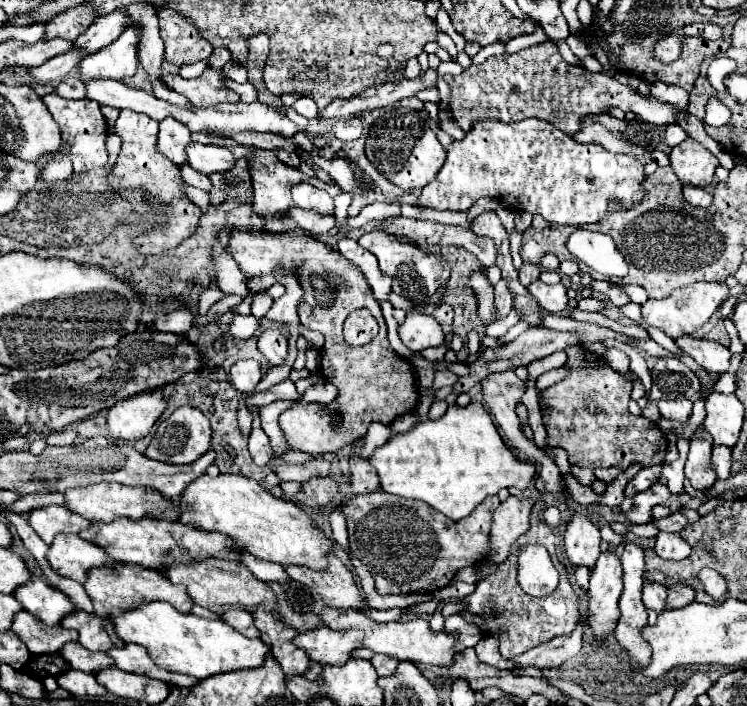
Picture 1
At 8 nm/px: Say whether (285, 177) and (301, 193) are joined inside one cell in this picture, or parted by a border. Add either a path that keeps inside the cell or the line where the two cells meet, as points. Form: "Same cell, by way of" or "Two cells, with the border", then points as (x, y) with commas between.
Two cells, with the border (294, 206), (291, 195), (292, 186), (303, 181), (310, 181), (313, 186), (318, 186), (321, 190), (325, 190), (334, 199)

